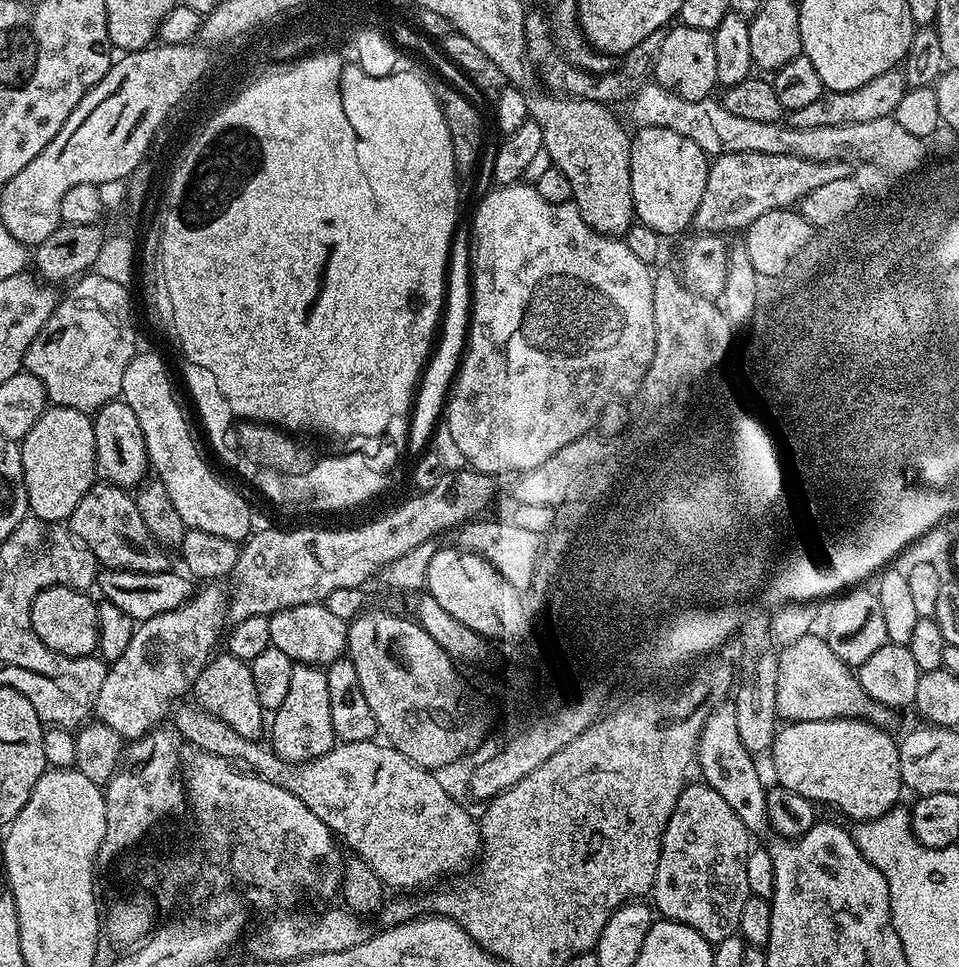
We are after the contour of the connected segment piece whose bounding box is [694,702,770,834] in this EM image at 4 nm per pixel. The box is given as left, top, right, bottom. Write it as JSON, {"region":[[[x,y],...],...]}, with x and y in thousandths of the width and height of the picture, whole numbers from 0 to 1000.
{"region":[[[756,726],[748,728],[742,733],[740,739],[734,745],[734,753],[730,756],[730,764],[726,766],[726,781],[724,783],[725,789],[730,790],[730,798],[733,810],[743,814],[749,821],[753,821],[753,825],[757,827],[758,832],[765,838],[766,842],[773,846],[780,859],[784,862],[789,860],[801,860],[803,853],[801,850],[801,839],[799,838],[801,815],[797,807],[792,804],[792,798],[788,795],[785,779],[780,777],[780,774],[774,769],[774,765],[770,759],[770,744],[766,741],[766,730],[763,726]]]}

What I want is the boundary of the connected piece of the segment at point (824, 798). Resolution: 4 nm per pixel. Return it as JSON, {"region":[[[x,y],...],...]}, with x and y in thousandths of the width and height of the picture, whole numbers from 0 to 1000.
{"region":[[[860,745],[852,753],[855,753],[851,757],[852,763],[855,764],[855,775],[852,776],[851,783],[847,786],[847,804],[843,807],[843,815],[840,814],[842,822],[848,828],[854,829],[856,832],[858,832],[857,830],[869,831],[878,843],[885,844],[888,850],[913,848],[940,830],[938,819],[941,820],[943,810],[941,809],[941,792],[938,791],[938,770],[935,762],[929,761],[929,756],[917,753],[914,749],[906,749],[903,745]]]}

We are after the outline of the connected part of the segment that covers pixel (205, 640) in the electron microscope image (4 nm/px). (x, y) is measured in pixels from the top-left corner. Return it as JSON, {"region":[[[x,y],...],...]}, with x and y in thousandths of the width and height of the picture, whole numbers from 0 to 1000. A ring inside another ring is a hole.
{"region":[[[218,603],[210,607],[213,608],[210,612],[209,609],[201,611],[198,619],[190,627],[186,627],[186,631],[165,635],[161,639],[141,646],[136,660],[136,668],[131,668],[127,680],[116,684],[111,697],[111,705],[106,705],[106,714],[102,714],[98,740],[103,748],[118,753],[123,760],[129,762],[130,766],[144,765],[147,761],[152,761],[160,756],[166,750],[163,748],[175,735],[176,739],[181,729],[191,725],[199,717],[201,709],[204,708],[206,697],[211,697],[211,693],[222,677],[221,669],[225,666],[225,660],[228,656],[230,659],[236,649],[239,613],[235,609],[233,612],[229,607],[228,603]]]}

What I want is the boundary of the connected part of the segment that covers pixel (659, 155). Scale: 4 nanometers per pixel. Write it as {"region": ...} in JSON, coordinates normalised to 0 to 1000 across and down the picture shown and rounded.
{"region":[[[663,132],[658,146],[657,192],[662,226],[678,234],[678,238],[687,240],[689,245],[705,244],[716,232],[721,233],[726,226],[728,209],[732,209],[732,201],[736,196],[740,162],[737,157],[724,151],[719,143],[711,143],[711,139],[703,139],[703,134],[693,132]]]}

